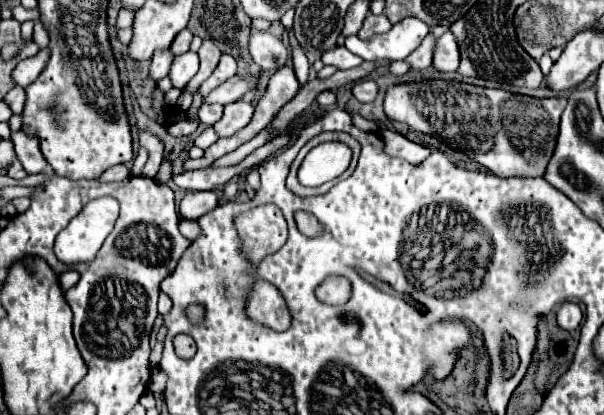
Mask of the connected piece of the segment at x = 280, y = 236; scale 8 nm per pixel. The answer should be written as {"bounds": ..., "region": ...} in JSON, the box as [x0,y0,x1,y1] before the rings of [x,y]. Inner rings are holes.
{"bounds":[235,204,287,262],"region":[[[271,204],[239,214],[235,218],[235,226],[253,262],[259,262],[259,258],[279,250],[287,240],[287,222],[277,206]]]}

